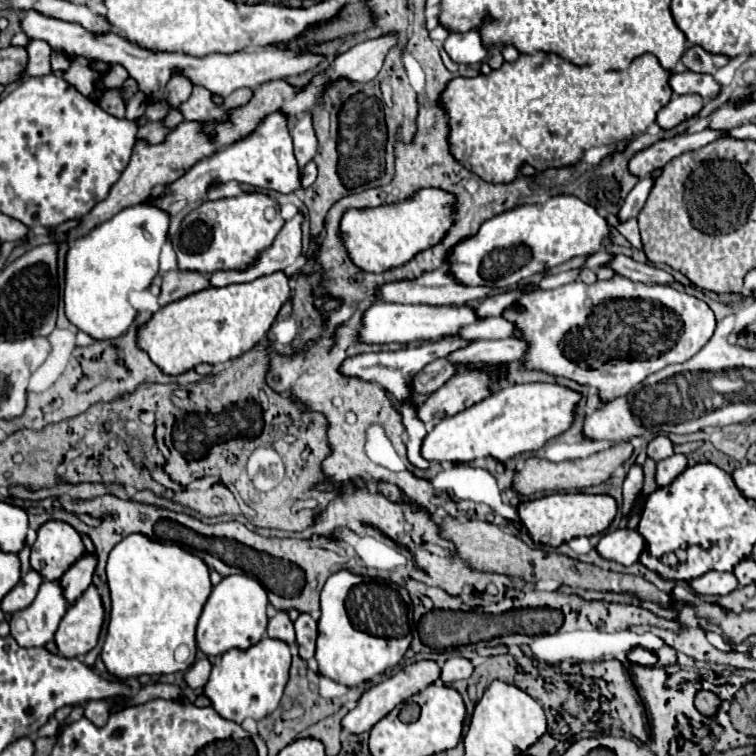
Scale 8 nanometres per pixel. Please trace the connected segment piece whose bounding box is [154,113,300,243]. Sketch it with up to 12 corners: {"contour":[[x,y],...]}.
{"contour":[[286,113],[162,189],[174,243],[212,183],[292,193],[300,169]]}

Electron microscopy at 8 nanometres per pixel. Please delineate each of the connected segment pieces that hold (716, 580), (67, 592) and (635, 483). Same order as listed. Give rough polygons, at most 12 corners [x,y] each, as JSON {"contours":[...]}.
{"contours":[[[708,571],[690,581],[698,595],[728,595],[738,587],[734,573]],[[84,555],[62,575],[72,605],[92,583],[96,555]],[[632,465],[624,481],[622,515],[632,513],[644,481],[642,467]]]}

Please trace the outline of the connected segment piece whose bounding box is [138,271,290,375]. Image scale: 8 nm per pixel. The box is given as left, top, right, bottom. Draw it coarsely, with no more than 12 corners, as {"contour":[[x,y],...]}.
{"contour":[[282,271],[158,309],[138,345],[166,375],[226,363],[288,301]]}

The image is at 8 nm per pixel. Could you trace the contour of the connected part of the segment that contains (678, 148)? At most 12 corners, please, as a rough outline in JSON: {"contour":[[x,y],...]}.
{"contour":[[702,129],[638,151],[628,169],[644,179],[674,157],[696,151],[726,131]]}

